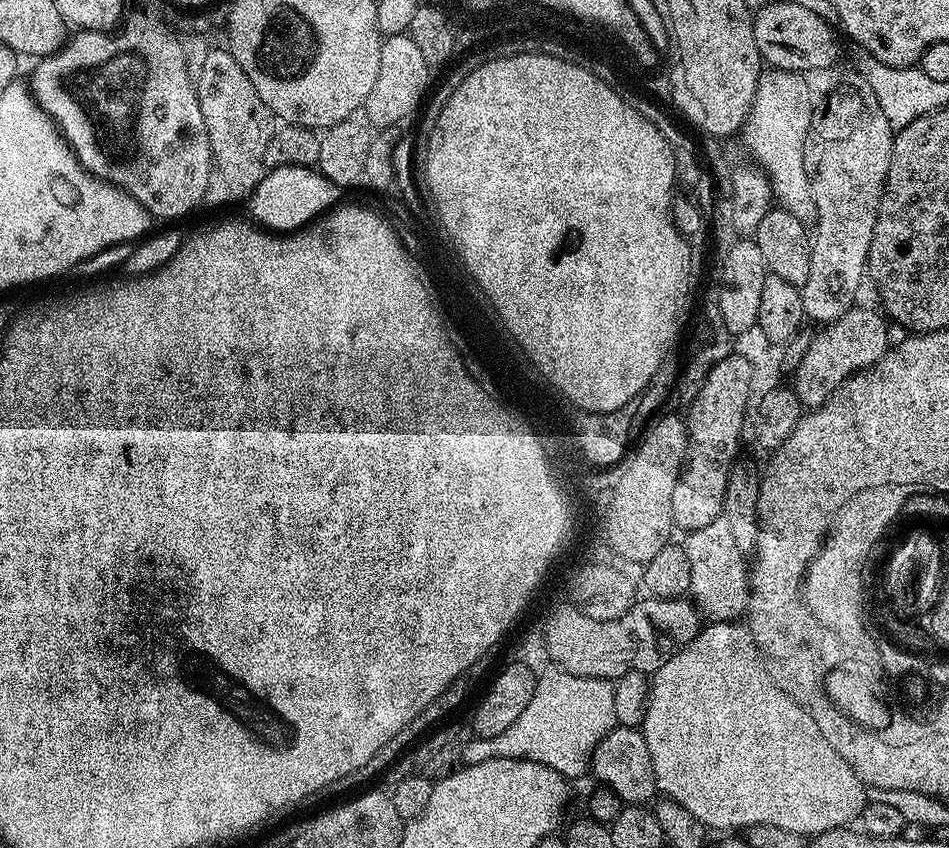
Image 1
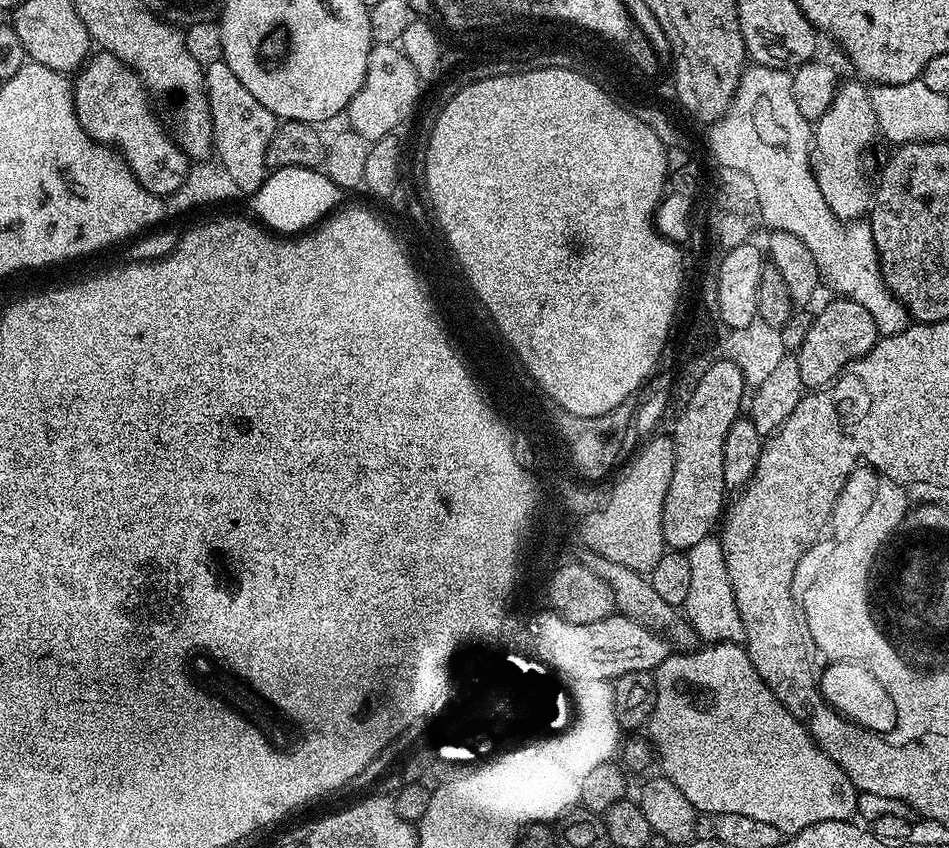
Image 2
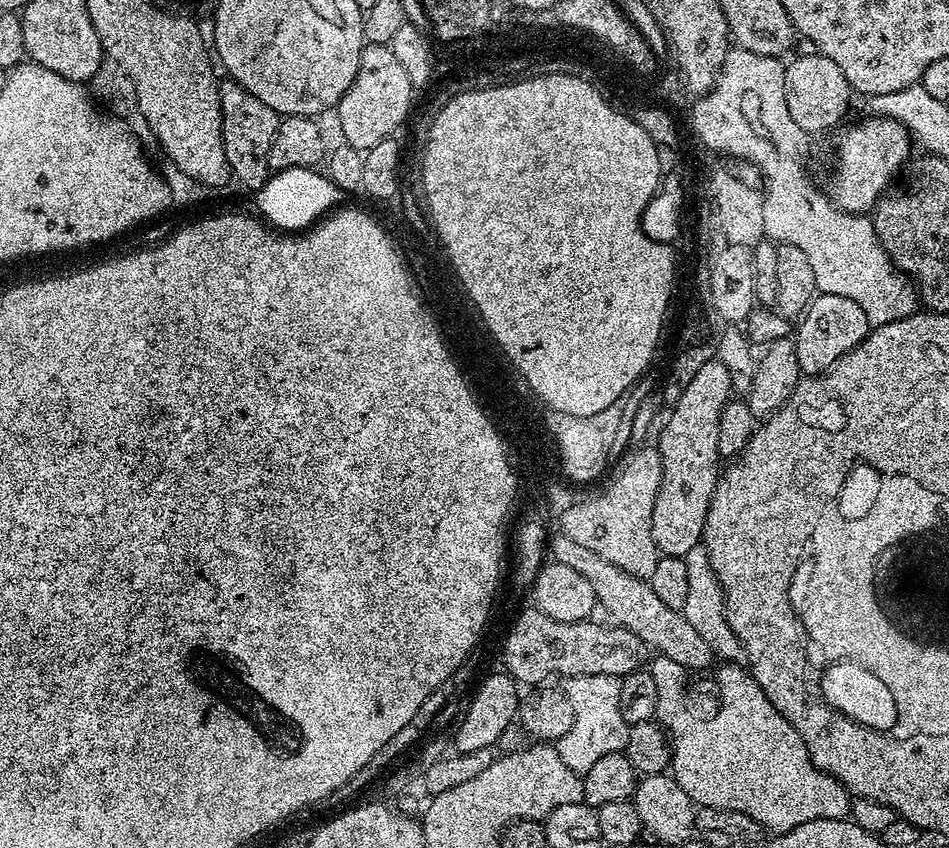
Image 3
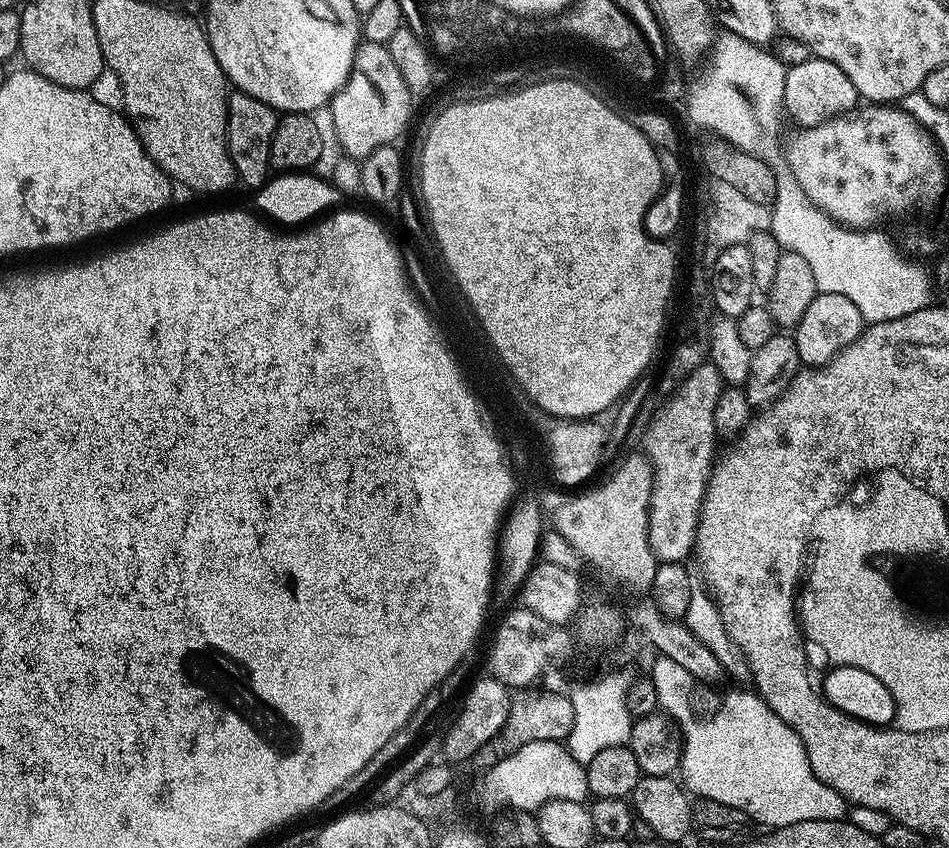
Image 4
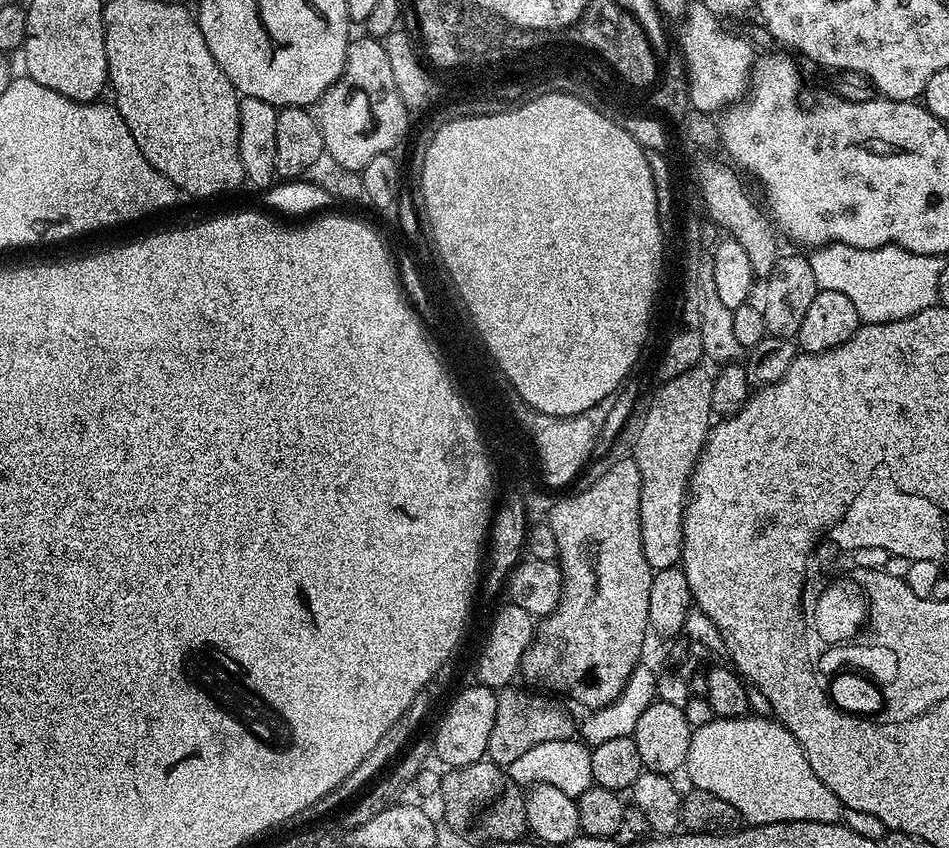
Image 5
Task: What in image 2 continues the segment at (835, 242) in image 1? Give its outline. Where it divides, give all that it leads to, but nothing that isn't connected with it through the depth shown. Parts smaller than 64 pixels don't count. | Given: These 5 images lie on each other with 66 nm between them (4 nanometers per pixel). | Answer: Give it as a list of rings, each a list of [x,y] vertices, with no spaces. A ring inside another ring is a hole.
[[[843,81],[837,87],[829,108],[815,123],[813,142],[809,145],[811,171],[823,200],[841,220],[859,219],[871,207],[872,188],[870,184],[868,186],[862,158],[880,132],[867,85],[853,81]]]

